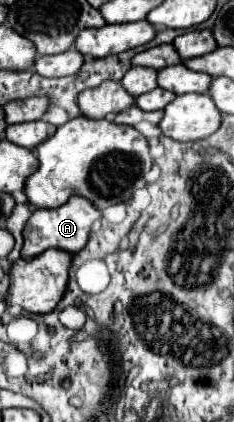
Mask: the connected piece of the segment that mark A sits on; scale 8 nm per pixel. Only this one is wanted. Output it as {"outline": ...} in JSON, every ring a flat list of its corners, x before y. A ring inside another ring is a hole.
{"outline":[[71,196,71,200,67,200,67,204,63,204,61,208,55,208,55,210,35,210,23,228,21,258,25,258,25,260,35,258,49,248,77,254,89,240,91,224,99,218,101,218,101,212,93,204,89,204,83,196]]}

